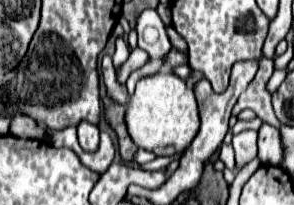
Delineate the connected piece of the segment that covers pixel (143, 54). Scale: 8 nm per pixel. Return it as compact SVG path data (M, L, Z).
M135 47L133 51L131 51L131 55L129 55L129 59L123 63L123 67L121 67L121 71L119 71L119 81L127 81L127 77L135 71L135 69L139 69L139 67L143 67L145 63L149 61L149 53L147 51L143 51L143 49L139 49L139 47Z

